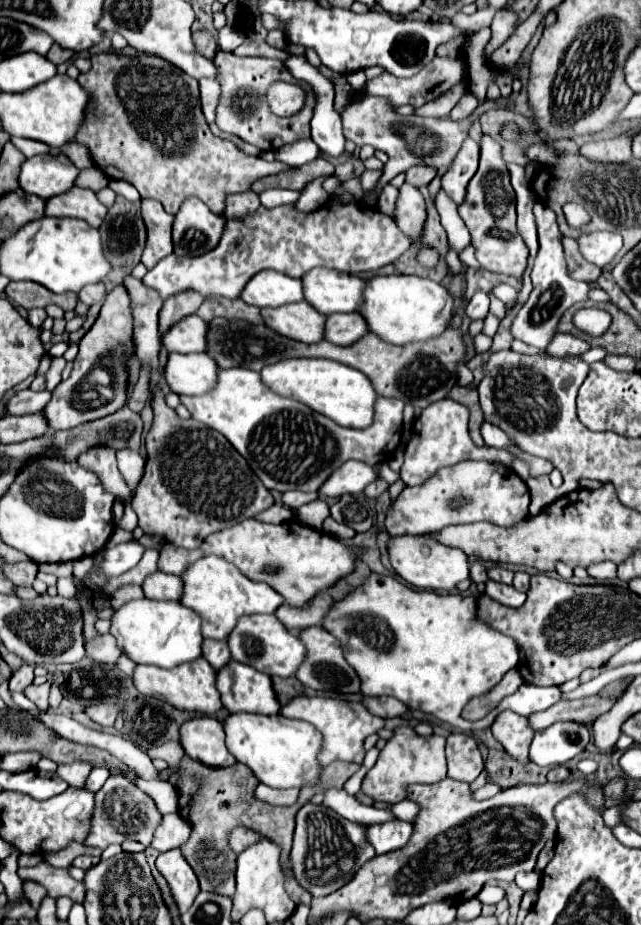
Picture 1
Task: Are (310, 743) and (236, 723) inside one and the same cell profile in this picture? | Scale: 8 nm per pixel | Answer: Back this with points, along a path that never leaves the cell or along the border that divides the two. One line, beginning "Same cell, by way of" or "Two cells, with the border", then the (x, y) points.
Same cell, by way of (273, 735)

